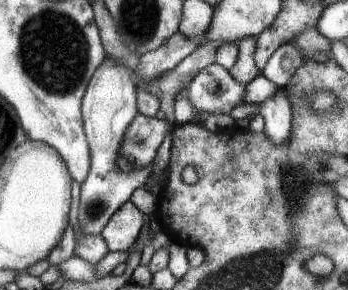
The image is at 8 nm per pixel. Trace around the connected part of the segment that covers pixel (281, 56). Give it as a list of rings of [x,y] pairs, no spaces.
[[[282,43],[282,46],[271,56],[262,75],[274,83],[284,85],[291,80],[295,71],[307,60],[291,43]]]

